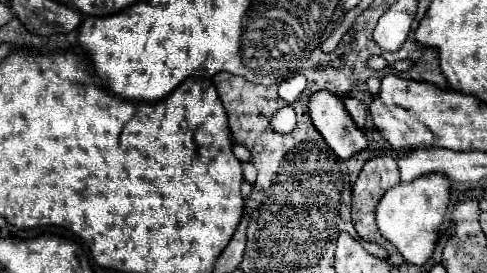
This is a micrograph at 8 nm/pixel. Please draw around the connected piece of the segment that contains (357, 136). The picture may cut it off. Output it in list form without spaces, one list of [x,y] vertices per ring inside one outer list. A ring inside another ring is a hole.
[[[316,91],[310,97],[310,117],[314,127],[340,159],[348,159],[368,145],[366,133],[352,123],[342,99],[332,91]]]

